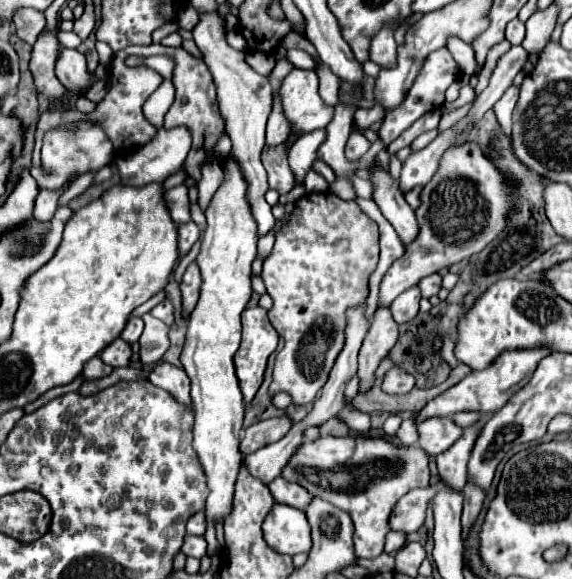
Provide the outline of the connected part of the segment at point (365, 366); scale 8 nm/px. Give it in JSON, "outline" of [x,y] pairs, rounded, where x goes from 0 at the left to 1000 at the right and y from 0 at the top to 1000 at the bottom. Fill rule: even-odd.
{"outline":[[[659,535],[649,553],[649,566],[628,604],[628,677],[638,680],[659,663],[659,636],[666,622],[694,591],[694,560],[680,535]]]}

